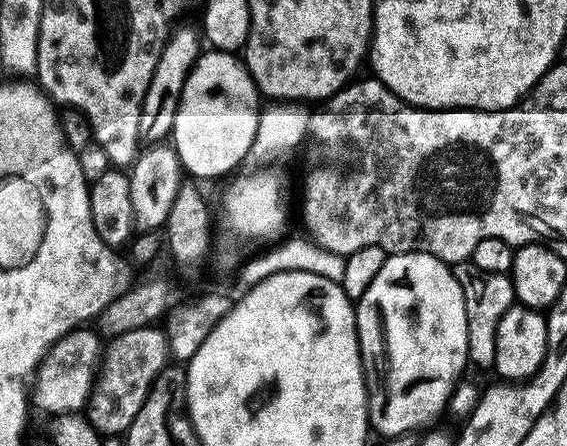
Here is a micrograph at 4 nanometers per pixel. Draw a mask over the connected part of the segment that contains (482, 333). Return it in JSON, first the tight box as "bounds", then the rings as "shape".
{"bounds":[454,260,516,370],"shape":[[[471,260],[455,262],[454,272],[458,287],[462,287],[462,299],[466,303],[466,347],[469,362],[480,369],[491,370],[496,364],[498,323],[516,301],[511,276],[507,273],[482,271],[482,267],[472,264]]]}

